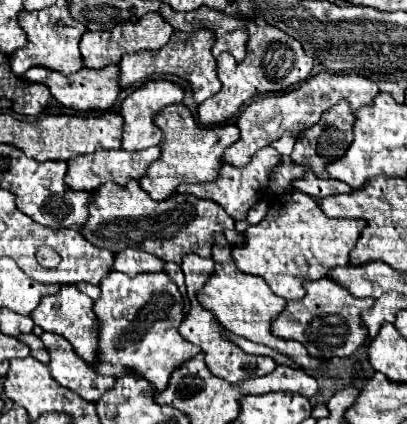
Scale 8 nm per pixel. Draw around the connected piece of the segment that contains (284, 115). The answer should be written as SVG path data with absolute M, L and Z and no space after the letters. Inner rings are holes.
M319 72L317 76L309 78L307 82L303 82L297 90L289 92L289 94L279 94L279 96L265 96L265 98L259 98L257 102L249 104L237 118L237 128L241 132L239 140L227 148L223 152L223 162L227 164L233 164L237 168L245 166L251 156L269 146L273 140L279 140L285 132L295 132L295 134L301 134L305 128L313 126L315 122L319 122L321 114L325 110L329 110L333 104L337 104L339 100L347 100L351 110L359 110L363 106L369 106L373 102L373 98L377 96L379 88L377 88L377 82L373 82L371 78L367 76L361 76L361 74L345 74L345 72Z

